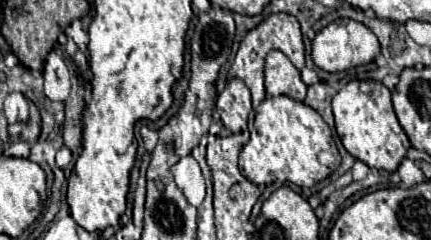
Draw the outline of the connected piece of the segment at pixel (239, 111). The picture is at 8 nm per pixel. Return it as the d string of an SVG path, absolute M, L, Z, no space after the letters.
M231 79L227 87L219 93L216 100L216 111L221 121L233 133L245 133L248 129L249 113L251 113L251 93L241 79Z

